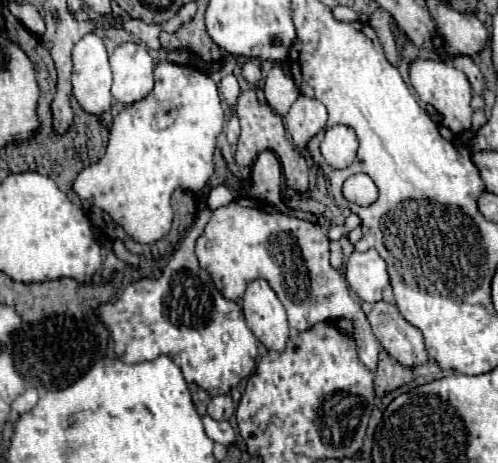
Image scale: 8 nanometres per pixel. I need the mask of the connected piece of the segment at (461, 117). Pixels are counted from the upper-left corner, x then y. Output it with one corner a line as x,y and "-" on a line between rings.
419,59
409,65
409,75
411,75
411,85
415,87
419,99
423,103
433,105
435,111
439,111
443,115
441,123
447,129
451,129
455,135
461,135
463,131
467,131
471,127
471,117
473,117
471,85
459,69
455,69
449,63
437,61
437,59

